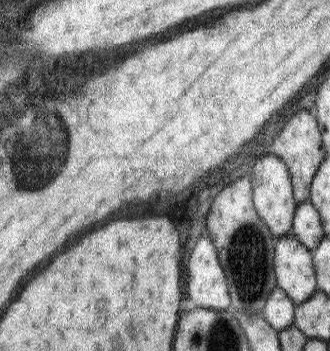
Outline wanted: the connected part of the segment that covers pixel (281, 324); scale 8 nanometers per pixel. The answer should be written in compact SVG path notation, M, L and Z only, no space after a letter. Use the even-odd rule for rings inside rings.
M279 285L271 294L264 315L282 331L296 325L297 310L298 303Z

